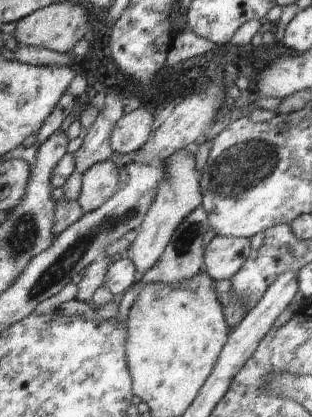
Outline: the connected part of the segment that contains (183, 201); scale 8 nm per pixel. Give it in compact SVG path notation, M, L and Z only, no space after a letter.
M192 148L179 150L171 158L167 158L165 166L165 178L159 182L159 192L152 203L149 214L143 225L137 232L136 239L123 254L133 260L139 275L143 275L150 268L153 268L165 254L167 246L171 243L173 234L191 212L197 211L203 203L203 196L200 190L201 176L197 172L197 160Z

